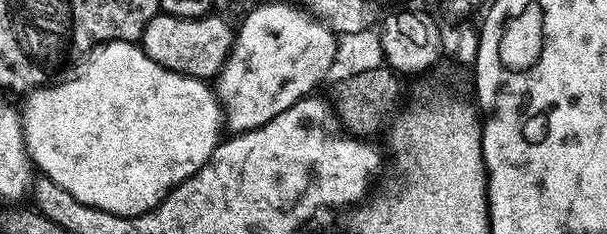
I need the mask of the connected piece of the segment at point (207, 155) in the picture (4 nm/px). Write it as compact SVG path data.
M124 41L99 43L98 46L86 52L81 63L82 68L79 69L78 75L64 80L63 83L54 81L49 85L35 87L27 94L30 96L23 101L22 109L20 108L20 124L22 136L26 142L26 154L29 155L31 164L37 170L39 167L38 171L43 176L50 178L62 189L66 189L76 201L86 206L123 216L142 215L146 211L153 211L165 199L167 193L179 187L186 179L192 178L209 161L219 146L218 129L220 131L223 128L224 120L215 92L211 88L209 91L206 88L209 86L201 79L189 79L187 75L177 75L175 71L164 69L147 57L146 52L138 43L125 43Z

